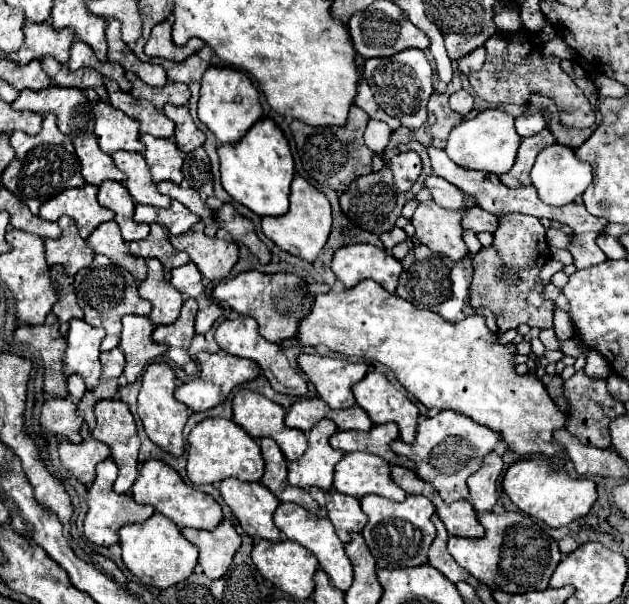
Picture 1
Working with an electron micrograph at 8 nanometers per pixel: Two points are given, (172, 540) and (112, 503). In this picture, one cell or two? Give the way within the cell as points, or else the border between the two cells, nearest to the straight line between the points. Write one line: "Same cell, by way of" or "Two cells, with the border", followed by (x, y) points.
Two cells, with the border (119, 542), (121, 527), (131, 523), (143, 523), (143, 521), (147, 521), (156, 512)

